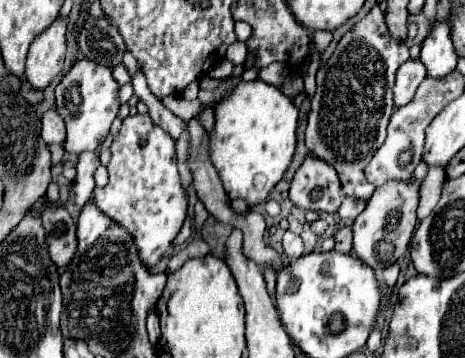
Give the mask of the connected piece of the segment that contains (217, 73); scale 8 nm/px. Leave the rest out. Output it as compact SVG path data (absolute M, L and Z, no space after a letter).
M223 59L223 61L219 61L219 63L209 71L209 75L211 75L213 79L225 79L225 77L231 75L231 71L233 71L233 65L227 63L227 59Z

